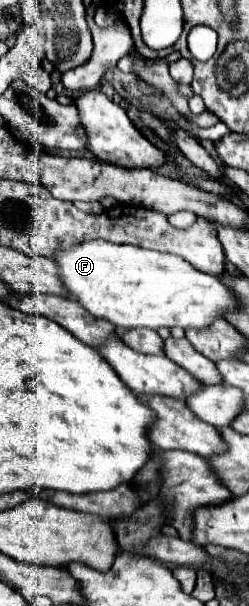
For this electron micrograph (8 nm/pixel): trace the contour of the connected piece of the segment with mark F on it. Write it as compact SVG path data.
M83 241L67 249L57 249L53 261L59 269L59 279L67 293L93 317L105 319L121 329L133 327L207 327L215 317L223 315L227 307L233 307L233 295L223 287L223 283L207 273L197 271L185 259L169 253L157 253L141 249L135 245L115 245L111 241Z

